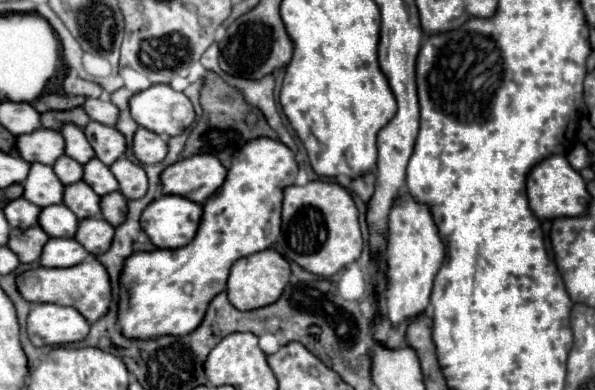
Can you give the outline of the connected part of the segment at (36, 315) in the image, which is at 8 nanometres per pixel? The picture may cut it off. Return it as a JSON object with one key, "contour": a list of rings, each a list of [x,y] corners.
{"contour":[[[36,304],[28,316],[28,336],[34,346],[60,346],[84,340],[90,322],[72,306]]]}

